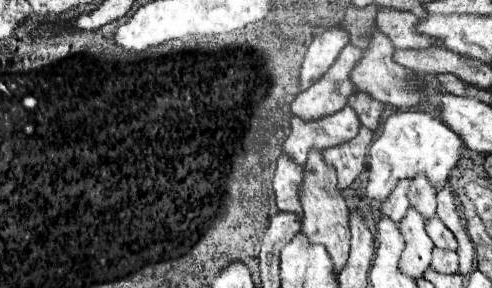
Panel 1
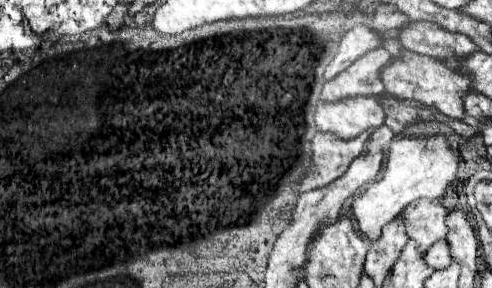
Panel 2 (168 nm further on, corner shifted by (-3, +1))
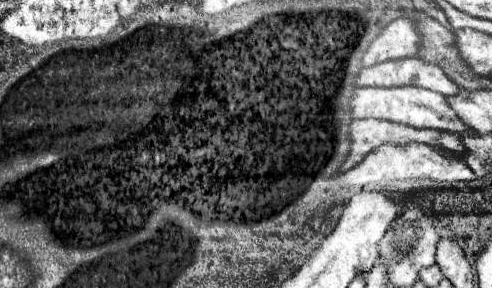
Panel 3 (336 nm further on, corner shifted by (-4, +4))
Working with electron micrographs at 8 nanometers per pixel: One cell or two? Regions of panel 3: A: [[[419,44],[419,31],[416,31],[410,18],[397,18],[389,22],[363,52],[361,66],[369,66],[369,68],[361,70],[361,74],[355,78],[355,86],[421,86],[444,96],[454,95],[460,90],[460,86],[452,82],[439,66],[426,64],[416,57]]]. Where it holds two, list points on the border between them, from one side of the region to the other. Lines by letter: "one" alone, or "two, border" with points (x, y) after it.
A: two, border (415, 57), (385, 59), (369, 66)

